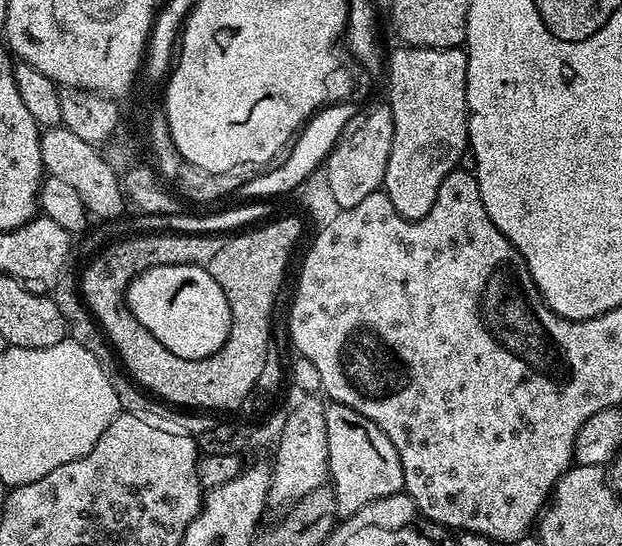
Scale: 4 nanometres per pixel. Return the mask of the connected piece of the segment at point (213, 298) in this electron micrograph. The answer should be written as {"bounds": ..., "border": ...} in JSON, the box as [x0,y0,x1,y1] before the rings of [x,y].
{"bounds":[125,265,230,359],"border":[[[160,265],[140,272],[126,290],[125,303],[130,303],[129,315],[140,322],[172,354],[184,359],[208,358],[216,354],[224,346],[230,329],[230,311],[228,298],[224,298],[224,290],[220,290],[220,282],[212,278],[212,274],[200,265]]]}

